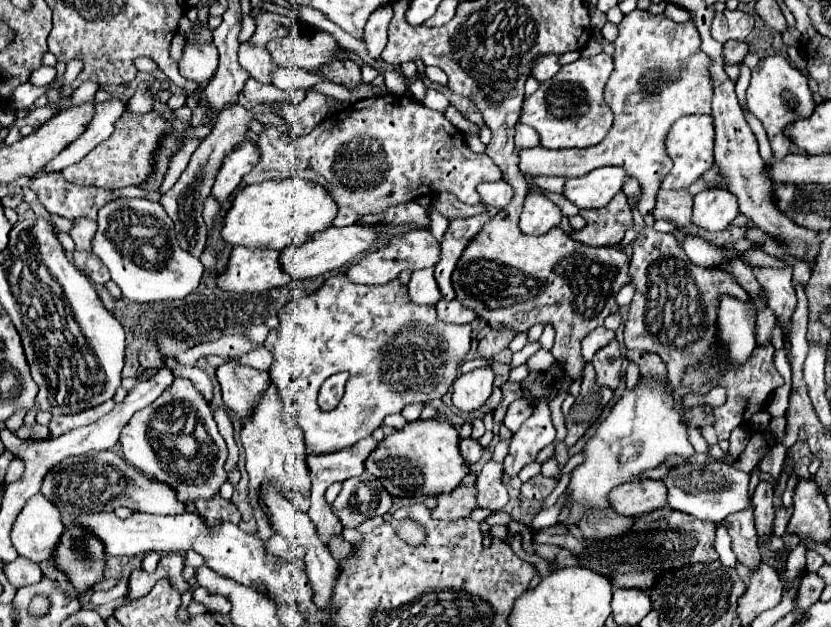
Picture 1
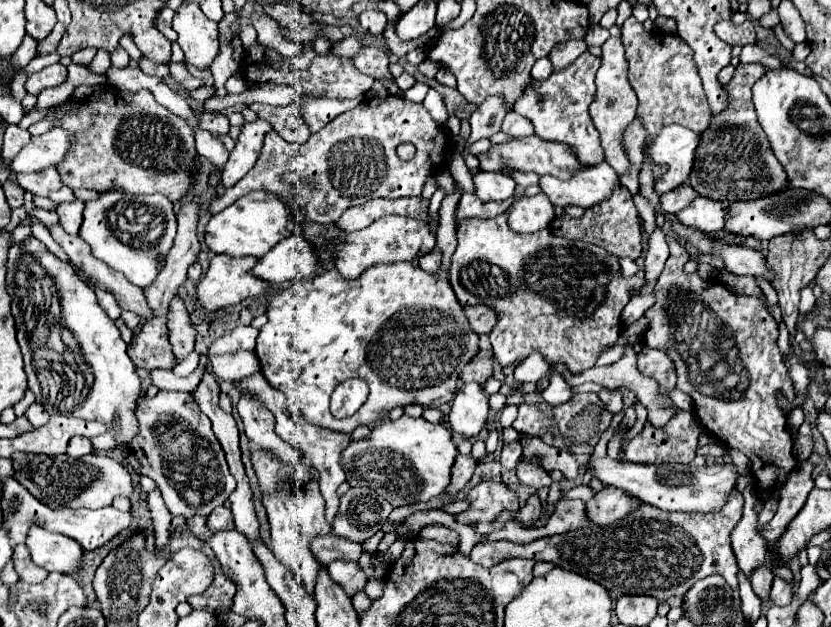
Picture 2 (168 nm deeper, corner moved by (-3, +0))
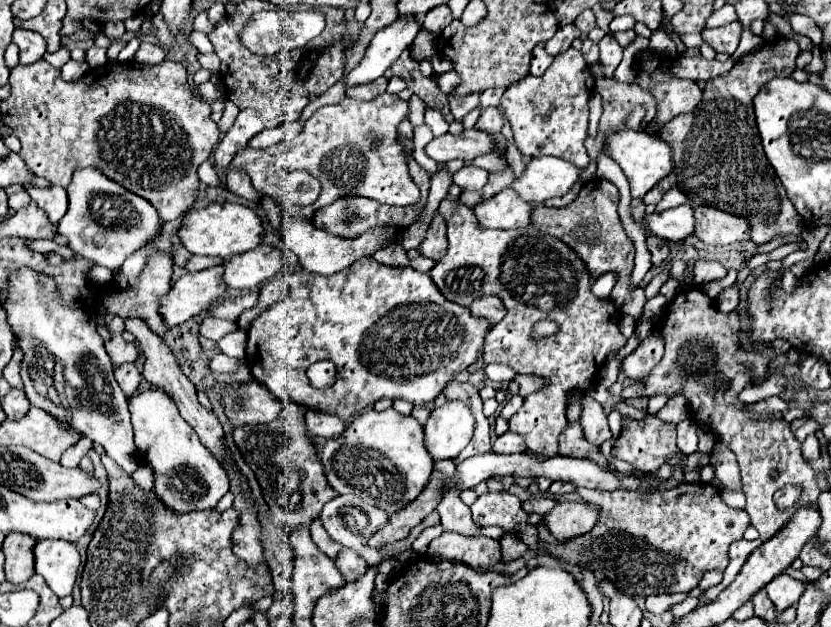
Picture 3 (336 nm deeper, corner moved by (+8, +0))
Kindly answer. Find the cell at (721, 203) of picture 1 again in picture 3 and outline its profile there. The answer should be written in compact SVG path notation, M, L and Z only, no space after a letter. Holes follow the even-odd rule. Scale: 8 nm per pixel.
M690 205L646 213L644 221L652 235L666 241L680 241L694 233L694 209Z

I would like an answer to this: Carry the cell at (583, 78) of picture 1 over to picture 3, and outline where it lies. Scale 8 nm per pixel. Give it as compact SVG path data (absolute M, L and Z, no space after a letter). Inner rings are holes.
M572 47L556 55L542 77L528 75L526 79L512 83L500 101L504 105L506 119L512 125L514 141L520 153L524 157L560 157L584 169L588 165L584 139L588 137L588 101L592 91L594 75L582 53Z

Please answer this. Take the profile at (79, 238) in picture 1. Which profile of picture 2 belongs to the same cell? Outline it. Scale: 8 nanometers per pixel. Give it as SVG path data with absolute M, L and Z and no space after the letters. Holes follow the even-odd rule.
M73 201L73 203L61 203L57 207L57 215L61 221L61 227L69 233L69 235L79 235L79 227L83 223L83 201Z

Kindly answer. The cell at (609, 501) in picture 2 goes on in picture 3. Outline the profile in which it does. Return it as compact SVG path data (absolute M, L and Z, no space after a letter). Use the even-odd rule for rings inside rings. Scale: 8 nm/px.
M572 501L558 503L556 507L552 507L552 511L544 515L542 523L558 541L564 541L588 533L596 525L596 519L598 509L594 505Z

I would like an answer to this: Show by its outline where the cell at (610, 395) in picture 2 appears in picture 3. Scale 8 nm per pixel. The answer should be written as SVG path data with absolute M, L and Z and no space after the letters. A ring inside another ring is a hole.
M582 399L582 407L584 407L582 419L580 419L582 431L584 431L586 439L592 441L592 445L602 447L604 441L612 439L612 433L608 427L608 417L596 399Z

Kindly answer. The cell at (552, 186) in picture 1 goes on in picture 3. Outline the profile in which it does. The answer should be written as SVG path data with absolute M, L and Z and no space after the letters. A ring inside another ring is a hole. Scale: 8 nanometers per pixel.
M488 153L488 155L480 155L480 157L476 157L474 159L474 165L478 165L478 167L482 167L482 169L486 169L486 171L502 171L504 169L504 159L500 157L500 155L496 155L496 153Z

